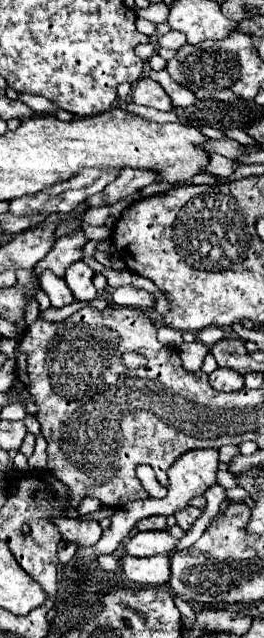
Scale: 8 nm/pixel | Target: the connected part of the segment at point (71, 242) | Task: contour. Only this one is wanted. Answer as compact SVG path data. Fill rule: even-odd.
M83 229L79 233L71 233L71 237L59 237L57 243L53 245L53 249L49 251L49 255L43 261L37 263L37 267L35 267L37 275L41 271L45 271L45 269L51 269L55 275L63 277L65 275L65 269L71 263L83 259L83 245L87 241L89 239L85 237Z

